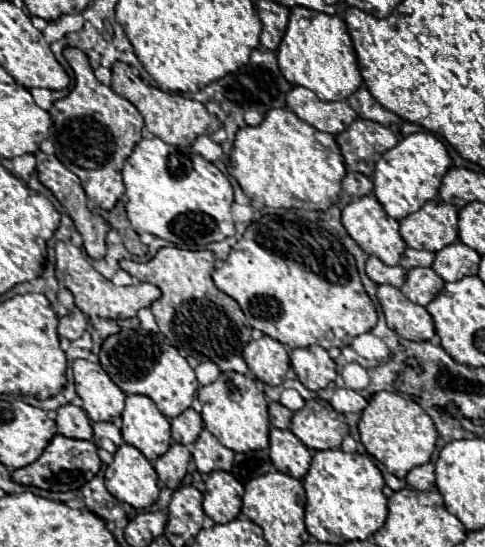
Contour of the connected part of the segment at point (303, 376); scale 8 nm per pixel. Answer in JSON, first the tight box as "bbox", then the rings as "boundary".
{"bbox":[290,345,336,391],"boundary":[[[320,345],[294,349],[290,355],[290,363],[296,371],[298,381],[310,391],[324,389],[330,381],[336,379],[336,363]]]}

